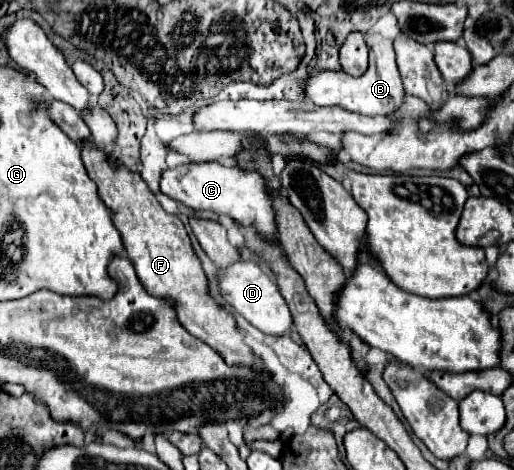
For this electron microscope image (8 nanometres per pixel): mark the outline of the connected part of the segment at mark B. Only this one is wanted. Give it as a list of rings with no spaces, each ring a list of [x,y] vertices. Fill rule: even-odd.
[[[368,35],[370,45],[370,65],[364,75],[350,77],[342,71],[322,71],[314,73],[306,81],[306,95],[316,105],[338,105],[346,111],[360,113],[360,115],[390,115],[404,103],[404,85],[400,79],[400,71],[396,65],[396,53],[392,47],[392,41],[382,35]]]

